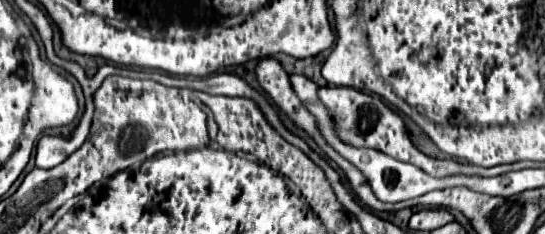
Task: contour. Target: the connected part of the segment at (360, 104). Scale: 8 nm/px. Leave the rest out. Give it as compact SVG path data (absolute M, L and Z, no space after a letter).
M323 86L319 88L319 98L321 102L331 110L335 124L337 124L337 134L341 134L341 140L357 146L357 148L375 148L381 150L397 160L405 160L411 164L417 164L419 168L425 168L425 172L431 172L431 176L443 178L443 176L451 176L451 174L477 174L477 176L499 176L503 172L509 170L517 170L517 162L515 164L507 164L507 166L493 166L493 168L481 168L475 164L467 164L467 162L457 162L457 160L437 160L431 156L425 156L421 150L417 150L413 146L413 142L409 140L407 128L403 118L391 110L379 96L373 94L365 94L353 88L345 88L345 86Z

